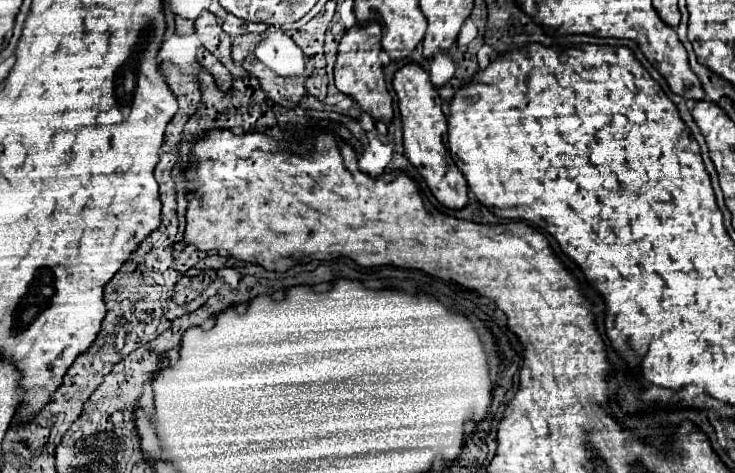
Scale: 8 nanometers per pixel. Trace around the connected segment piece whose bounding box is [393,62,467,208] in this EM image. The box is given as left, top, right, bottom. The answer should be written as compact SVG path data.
M409 62L395 72L393 88L399 98L403 122L403 150L407 160L421 172L433 196L447 208L463 208L467 204L467 180L447 150L447 118L441 110L441 98L429 74L421 64Z

